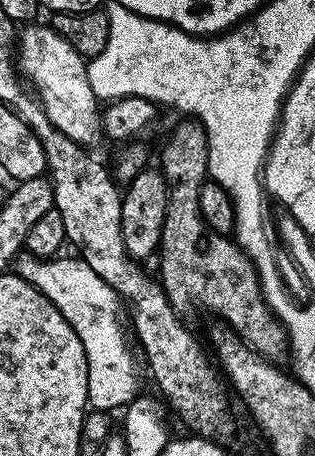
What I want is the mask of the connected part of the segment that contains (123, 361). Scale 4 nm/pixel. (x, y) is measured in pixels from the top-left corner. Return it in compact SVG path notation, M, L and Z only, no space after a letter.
M22 256L17 259L19 278L31 282L48 301L68 320L68 324L80 336L88 360L88 396L90 410L115 412L126 406L138 394L138 378L134 375L134 358L126 347L126 334L122 331L122 314L118 311L120 299L111 286L104 284L81 256L66 258L35 258Z

